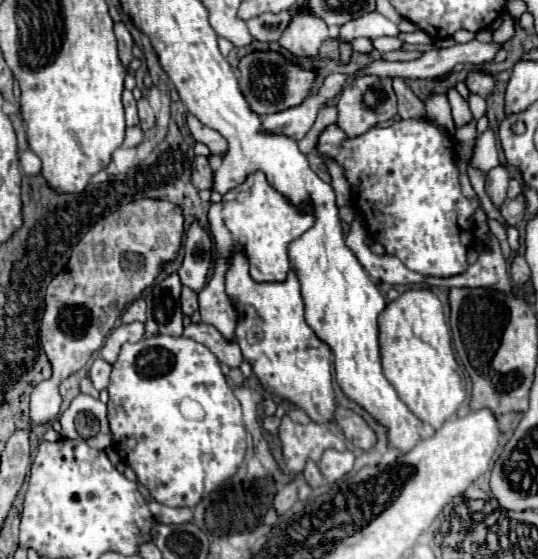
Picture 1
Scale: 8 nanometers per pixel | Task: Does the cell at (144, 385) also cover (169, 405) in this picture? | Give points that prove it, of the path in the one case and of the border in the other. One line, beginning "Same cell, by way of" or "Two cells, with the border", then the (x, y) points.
Same cell, by way of (154, 400)

